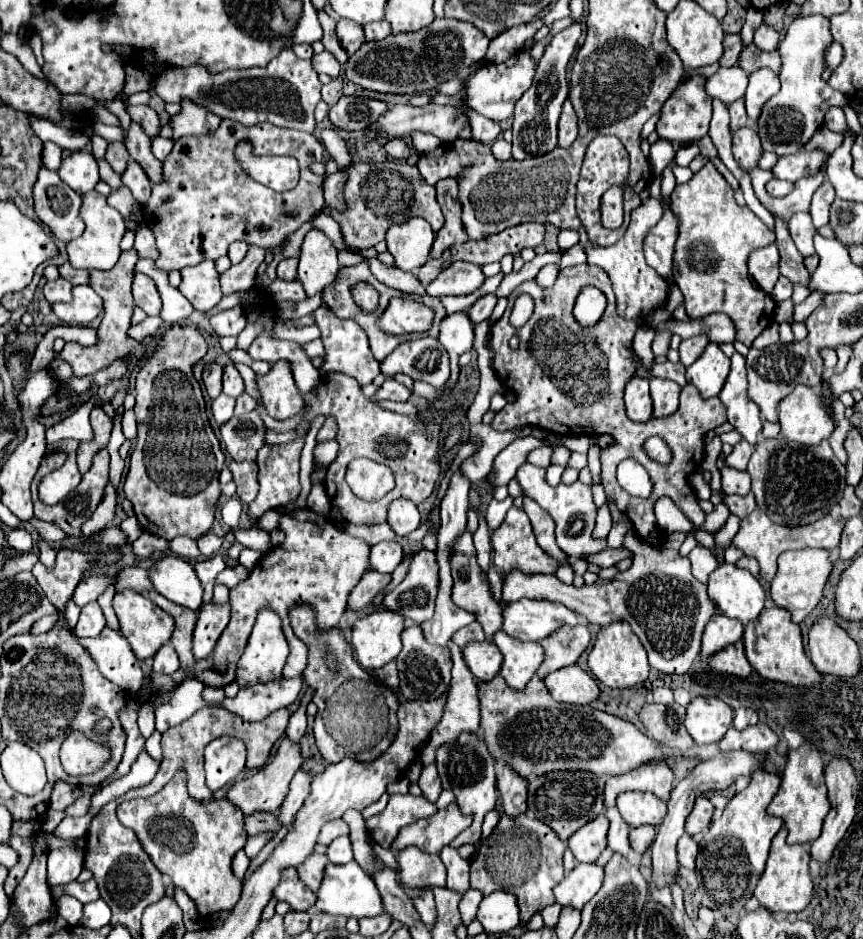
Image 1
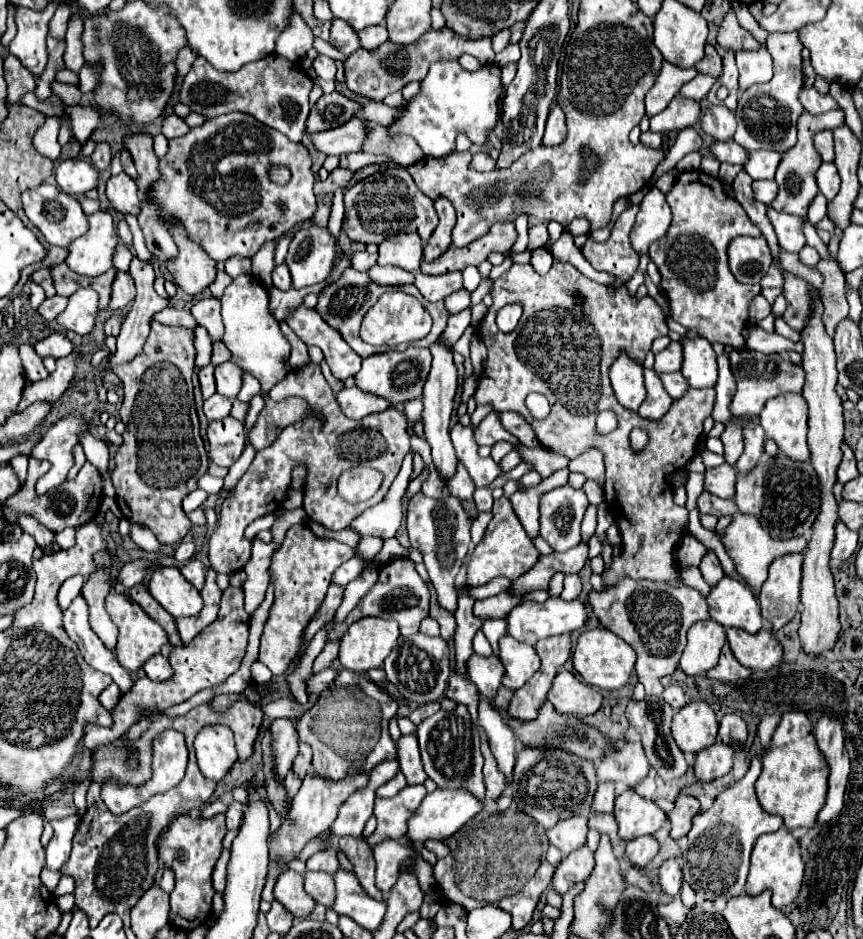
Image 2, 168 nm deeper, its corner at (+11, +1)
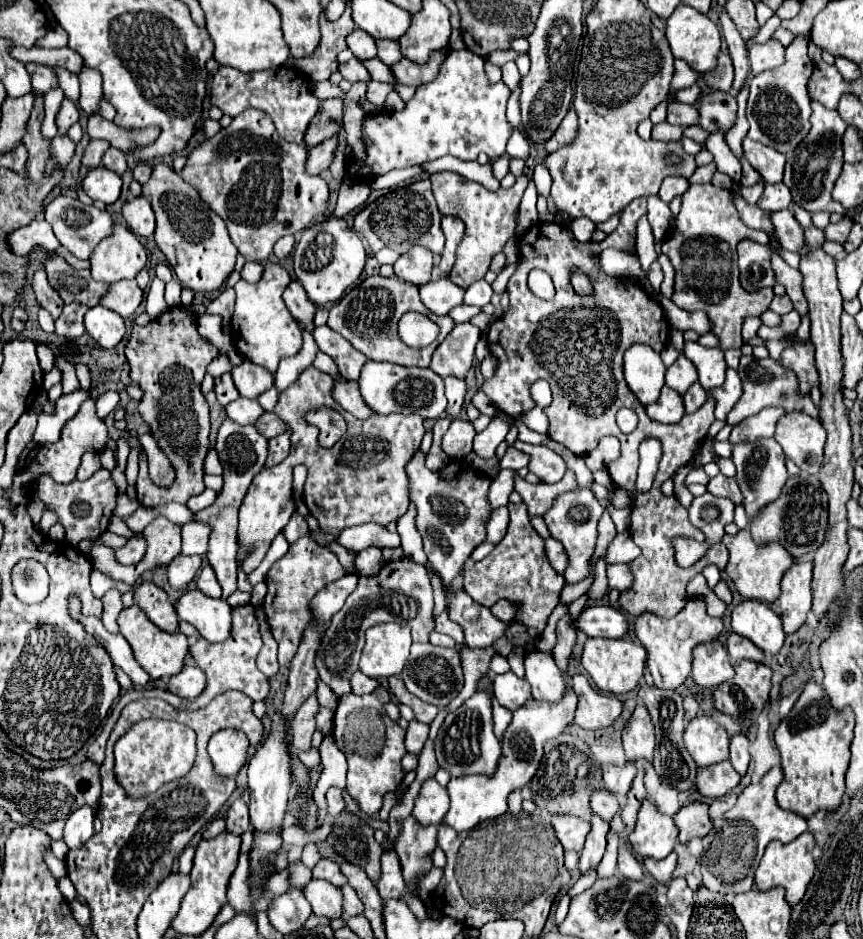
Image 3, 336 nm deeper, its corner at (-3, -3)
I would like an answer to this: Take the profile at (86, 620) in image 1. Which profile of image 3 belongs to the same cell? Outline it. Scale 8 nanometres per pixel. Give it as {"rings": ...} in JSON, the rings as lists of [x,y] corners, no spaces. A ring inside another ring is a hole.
{"rings":[[[93,616],[83,618],[83,626],[85,626],[85,630],[87,630],[89,634],[93,634],[93,636],[107,648],[111,660],[131,678],[131,682],[133,682],[135,686],[145,686],[145,684],[151,680],[151,676],[149,676],[149,674],[139,666],[139,662],[135,660],[129,642],[127,642],[121,634],[111,634],[111,632],[107,632],[105,626],[101,624],[101,620],[99,620],[99,618],[93,618]]]}

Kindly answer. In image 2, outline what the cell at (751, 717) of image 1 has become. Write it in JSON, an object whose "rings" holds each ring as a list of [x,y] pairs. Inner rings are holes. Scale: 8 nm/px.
{"rings":[[[725,714],[721,718],[719,724],[719,738],[723,742],[731,742],[731,740],[739,740],[745,742],[747,740],[747,724],[739,714]]]}

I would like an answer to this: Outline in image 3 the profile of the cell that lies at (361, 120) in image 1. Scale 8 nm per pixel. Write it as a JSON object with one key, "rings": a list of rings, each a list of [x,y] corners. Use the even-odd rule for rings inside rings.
{"rings":[[[341,98],[323,100],[319,112],[315,114],[315,120],[311,120],[307,128],[307,136],[303,138],[305,148],[313,148],[323,140],[335,136],[341,124],[343,124],[343,100]]]}

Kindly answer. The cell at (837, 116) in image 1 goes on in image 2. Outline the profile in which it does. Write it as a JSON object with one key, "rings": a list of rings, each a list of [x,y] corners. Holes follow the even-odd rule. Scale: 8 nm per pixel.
{"rings":[[[803,88],[799,100],[805,106],[805,110],[809,114],[813,114],[813,116],[819,116],[819,114],[825,114],[825,112],[829,112],[833,108],[839,108],[839,104],[829,94],[823,96],[815,88]]]}

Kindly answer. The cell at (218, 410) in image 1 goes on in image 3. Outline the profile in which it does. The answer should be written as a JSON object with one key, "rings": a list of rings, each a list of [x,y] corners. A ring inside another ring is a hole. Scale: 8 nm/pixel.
{"rings":[[[239,398],[233,404],[225,406],[225,410],[227,416],[237,424],[255,424],[255,420],[259,420],[259,416],[265,414],[265,410],[257,404],[257,400],[249,400],[249,398]]]}

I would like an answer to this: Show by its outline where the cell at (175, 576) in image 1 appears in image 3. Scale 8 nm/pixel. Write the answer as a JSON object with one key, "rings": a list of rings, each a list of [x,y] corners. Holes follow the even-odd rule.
{"rings":[[[187,590],[175,604],[177,616],[197,628],[207,642],[223,642],[231,634],[231,608],[221,598],[209,598],[199,590]]]}

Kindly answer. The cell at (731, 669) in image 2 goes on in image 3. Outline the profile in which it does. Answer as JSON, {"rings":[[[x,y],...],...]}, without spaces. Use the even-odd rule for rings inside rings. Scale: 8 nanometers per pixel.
{"rings":[[[741,660],[735,666],[735,676],[727,682],[723,682],[715,692],[713,692],[713,708],[717,712],[727,714],[735,724],[739,724],[739,732],[747,734],[749,728],[753,728],[757,716],[763,712],[767,700],[769,700],[769,690],[771,690],[771,668],[761,664],[761,662],[753,662],[753,660]]]}

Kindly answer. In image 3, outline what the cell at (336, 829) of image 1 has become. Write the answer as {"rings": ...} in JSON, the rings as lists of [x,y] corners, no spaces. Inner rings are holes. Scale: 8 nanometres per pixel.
{"rings":[[[307,844],[305,848],[303,848],[303,856],[301,856],[301,862],[307,866],[307,868],[313,868],[317,862],[319,862],[319,852],[317,852],[317,848],[313,846],[313,844]]]}

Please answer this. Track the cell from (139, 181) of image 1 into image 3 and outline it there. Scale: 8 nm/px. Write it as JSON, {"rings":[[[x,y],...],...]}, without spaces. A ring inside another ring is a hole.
{"rings":[[[145,196],[129,198],[123,206],[123,218],[129,224],[129,228],[143,238],[151,238],[155,232],[155,216],[151,210],[151,204]]]}

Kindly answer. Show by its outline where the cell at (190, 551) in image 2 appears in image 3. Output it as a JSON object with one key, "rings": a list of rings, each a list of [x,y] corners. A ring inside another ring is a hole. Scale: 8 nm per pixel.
{"rings":[[[177,554],[169,566],[167,566],[167,578],[169,578],[169,586],[173,590],[183,592],[189,582],[197,576],[197,572],[201,570],[201,556],[185,556],[185,554]]]}

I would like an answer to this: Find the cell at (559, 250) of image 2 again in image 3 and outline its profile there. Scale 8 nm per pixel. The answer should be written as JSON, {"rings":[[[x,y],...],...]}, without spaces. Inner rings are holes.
{"rings":[[[575,218],[571,220],[571,232],[579,242],[589,242],[591,234],[595,230],[595,224],[589,218]]]}

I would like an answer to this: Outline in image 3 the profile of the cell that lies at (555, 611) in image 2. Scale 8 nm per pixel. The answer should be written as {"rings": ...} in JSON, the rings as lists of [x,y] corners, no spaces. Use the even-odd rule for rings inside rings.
{"rings":[[[587,606],[575,622],[587,636],[599,638],[623,638],[629,634],[629,622],[625,614],[613,606]]]}

